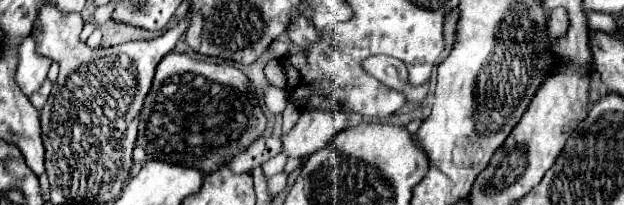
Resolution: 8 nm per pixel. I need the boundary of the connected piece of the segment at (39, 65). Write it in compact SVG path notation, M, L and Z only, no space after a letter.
M28 35L18 47L18 65L16 65L16 83L26 93L32 95L44 81L52 61L36 53L32 35Z

